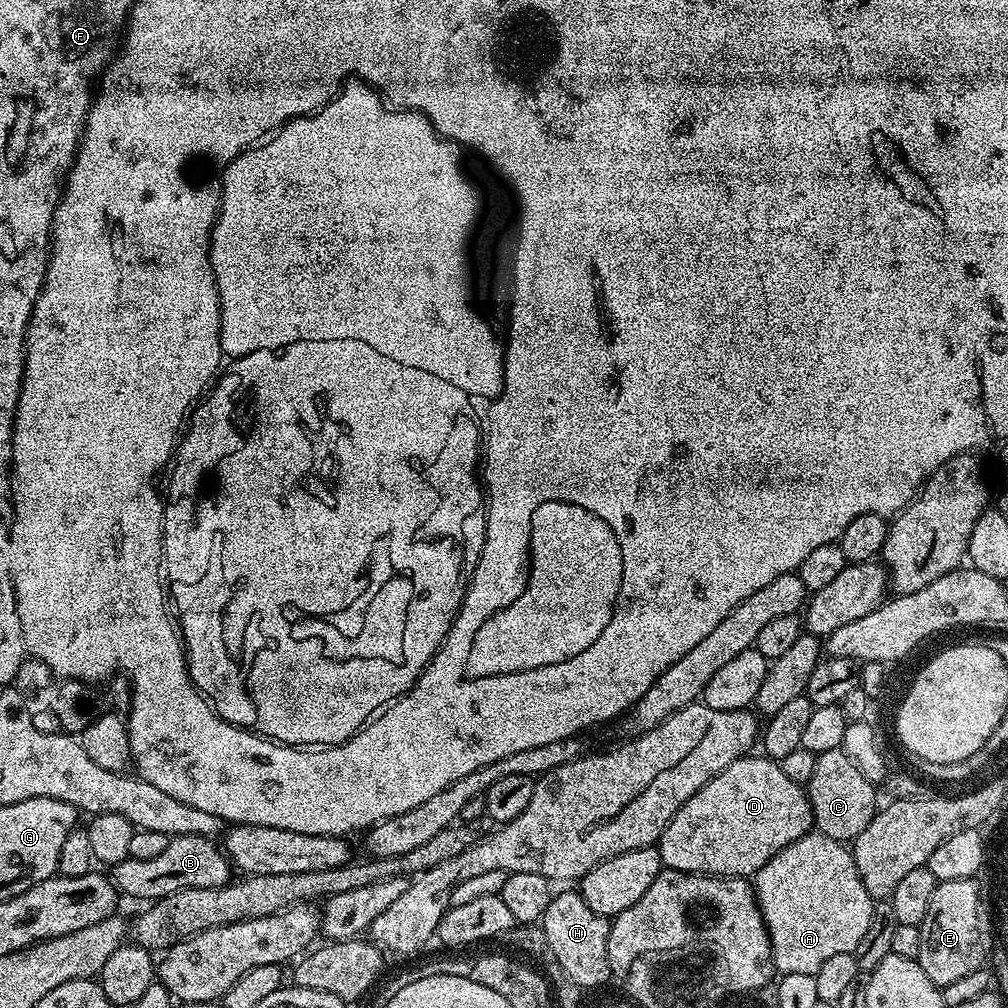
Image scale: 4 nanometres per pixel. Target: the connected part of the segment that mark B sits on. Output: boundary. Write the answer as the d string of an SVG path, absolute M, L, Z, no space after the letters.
M174 836L169 839L166 850L155 858L134 858L118 862L111 869L111 879L117 889L136 900L155 902L176 891L194 887L222 887L233 879L234 869L221 845L206 836Z

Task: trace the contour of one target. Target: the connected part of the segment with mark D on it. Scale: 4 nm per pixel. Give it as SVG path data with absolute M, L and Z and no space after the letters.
M749 754L726 766L676 811L658 841L660 862L679 872L752 878L774 854L813 828L807 791L790 782L777 761Z

